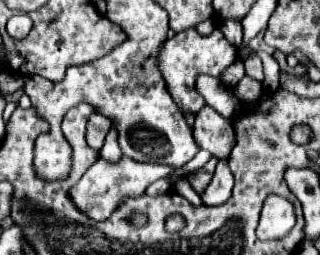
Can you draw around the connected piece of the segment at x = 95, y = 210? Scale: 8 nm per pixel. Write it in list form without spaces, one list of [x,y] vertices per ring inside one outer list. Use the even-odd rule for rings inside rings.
[[[123,157],[119,163],[109,163],[105,159],[97,159],[87,173],[69,189],[69,199],[71,203],[89,219],[93,221],[107,221],[113,211],[123,205],[125,197],[139,197],[143,191],[157,179],[161,177],[173,177],[177,169],[169,165],[143,165],[137,161],[131,161],[129,157]]]

